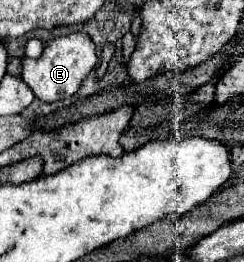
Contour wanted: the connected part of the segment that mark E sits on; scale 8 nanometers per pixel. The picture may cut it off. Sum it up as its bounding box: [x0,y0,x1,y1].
[21,33,97,103]

